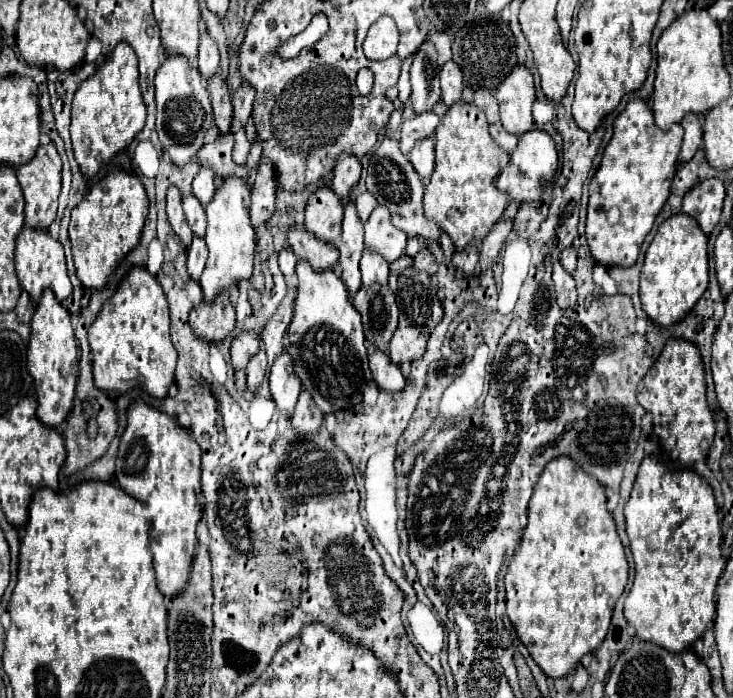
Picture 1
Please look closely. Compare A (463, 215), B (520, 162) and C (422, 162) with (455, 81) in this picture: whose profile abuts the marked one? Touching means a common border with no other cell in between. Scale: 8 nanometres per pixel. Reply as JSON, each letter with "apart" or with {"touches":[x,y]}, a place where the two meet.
{"A":{"touches":[455,103]},"B":"apart","C":"apart"}

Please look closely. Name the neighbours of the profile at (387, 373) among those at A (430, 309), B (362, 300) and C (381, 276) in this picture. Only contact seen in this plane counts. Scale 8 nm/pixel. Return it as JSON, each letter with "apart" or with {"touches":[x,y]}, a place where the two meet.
{"A":{"touches":[390,361]},"B":{"touches":[378,349]},"C":"apart"}

